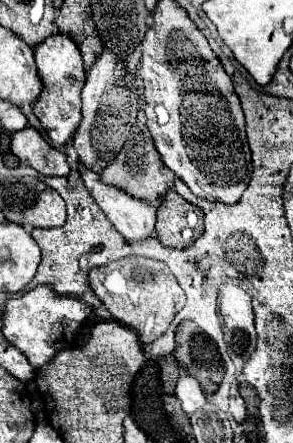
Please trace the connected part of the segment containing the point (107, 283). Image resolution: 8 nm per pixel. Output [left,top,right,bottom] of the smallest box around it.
[89,257,185,345]

